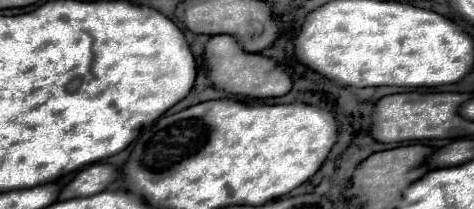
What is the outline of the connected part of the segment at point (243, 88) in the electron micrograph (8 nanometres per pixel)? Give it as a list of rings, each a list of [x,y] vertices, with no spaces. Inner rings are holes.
[[[214,35],[206,43],[206,61],[210,67],[210,79],[214,85],[242,97],[282,97],[292,89],[292,77],[284,65],[272,57],[260,53],[246,53],[232,35]]]

